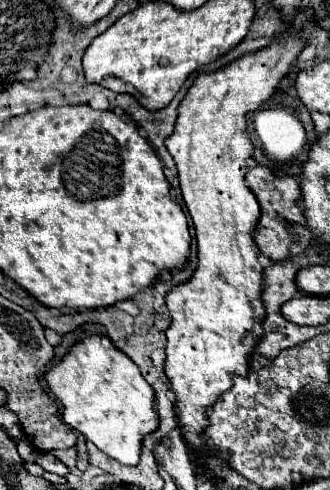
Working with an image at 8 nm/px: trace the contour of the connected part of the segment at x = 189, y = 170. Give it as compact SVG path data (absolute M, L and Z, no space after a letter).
M299 31L295 37L275 39L271 47L263 47L263 51L255 51L255 55L239 57L235 59L235 63L227 63L227 67L209 73L199 73L195 83L189 87L185 99L179 103L173 135L165 139L165 147L175 159L181 181L181 193L197 231L197 267L189 281L171 287L171 291L165 295L165 305L171 313L171 325L165 331L165 373L177 397L175 407L179 411L179 423L183 427L187 445L191 449L199 449L205 455L209 455L209 451L205 443L199 439L201 431L207 427L205 407L211 407L211 403L215 403L217 397L233 385L229 373L243 375L249 369L249 355L255 347L255 341L263 335L261 321L265 311L259 299L263 291L263 269L257 261L257 245L251 239L251 231L261 211L255 195L245 185L245 159L253 155L253 143L247 131L247 113L255 111L265 99L273 95L283 75L287 75L291 65L297 63L297 57L305 49L305 43L305 31Z

